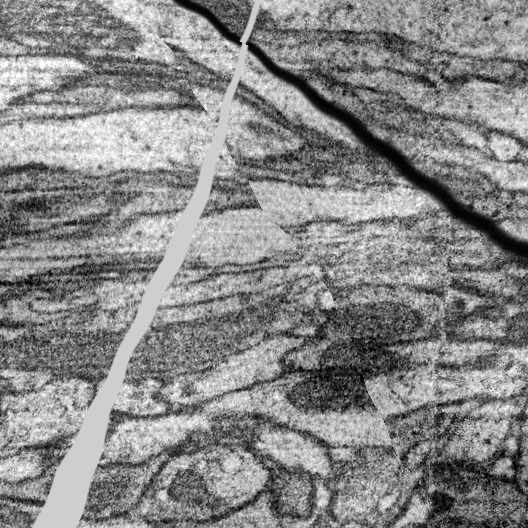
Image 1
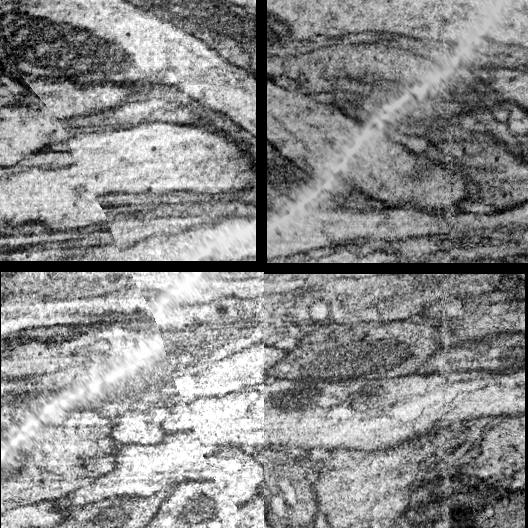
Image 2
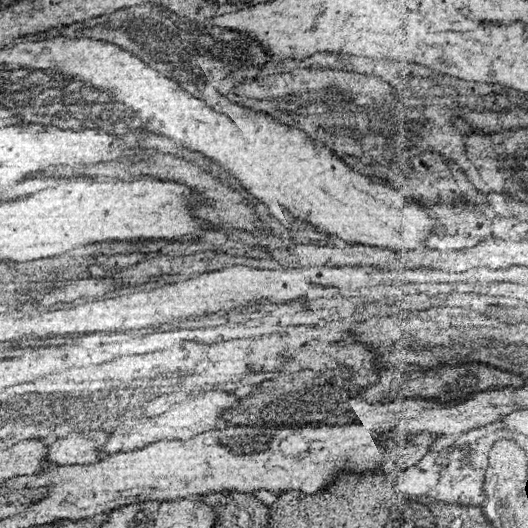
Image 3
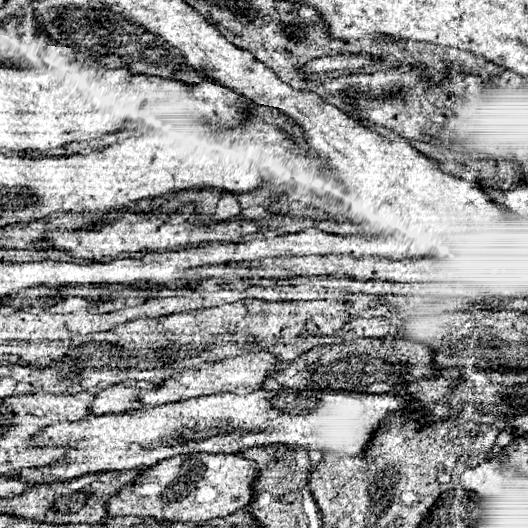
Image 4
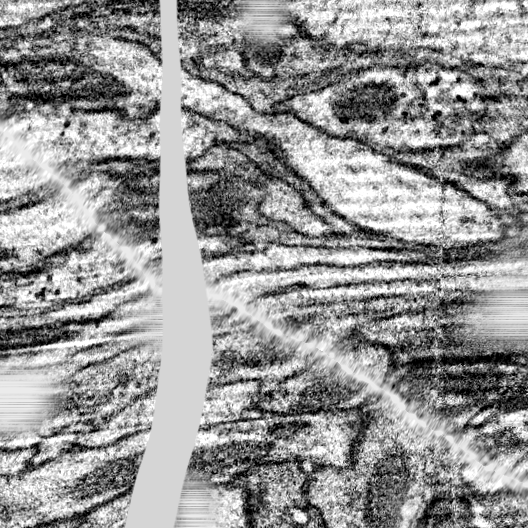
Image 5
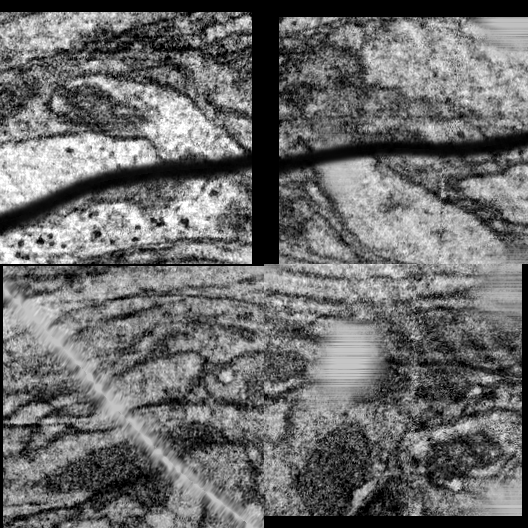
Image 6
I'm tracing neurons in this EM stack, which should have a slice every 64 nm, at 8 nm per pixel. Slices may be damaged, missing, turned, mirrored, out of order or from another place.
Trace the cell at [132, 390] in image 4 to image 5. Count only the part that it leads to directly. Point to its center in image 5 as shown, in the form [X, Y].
[55, 447]

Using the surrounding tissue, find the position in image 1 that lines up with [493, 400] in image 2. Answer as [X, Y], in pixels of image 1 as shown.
[486, 378]

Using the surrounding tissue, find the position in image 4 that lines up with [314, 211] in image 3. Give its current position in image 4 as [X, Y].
[379, 200]

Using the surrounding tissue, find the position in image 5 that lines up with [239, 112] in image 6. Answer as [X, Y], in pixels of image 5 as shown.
[231, 73]

